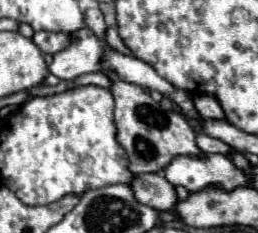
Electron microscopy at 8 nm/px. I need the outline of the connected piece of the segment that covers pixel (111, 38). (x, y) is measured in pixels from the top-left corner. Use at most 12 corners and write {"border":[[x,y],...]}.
{"border":[[115,28],[107,30],[105,40],[121,54],[133,56],[133,52],[121,42]]}

